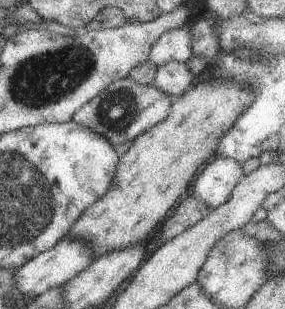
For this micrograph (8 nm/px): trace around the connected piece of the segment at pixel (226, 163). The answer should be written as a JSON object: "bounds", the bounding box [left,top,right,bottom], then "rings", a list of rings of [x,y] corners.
{"bounds":[189,156,245,210],"rings":[[[215,156],[199,171],[189,193],[208,204],[209,210],[230,199],[235,185],[245,176],[240,162],[232,158]]]}

